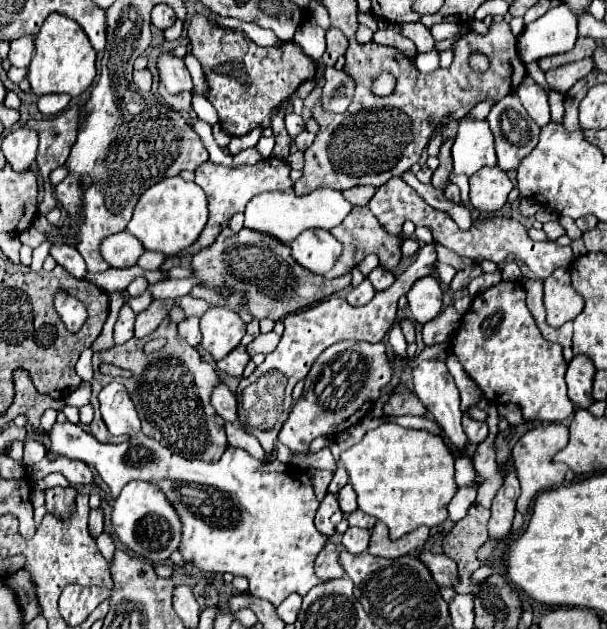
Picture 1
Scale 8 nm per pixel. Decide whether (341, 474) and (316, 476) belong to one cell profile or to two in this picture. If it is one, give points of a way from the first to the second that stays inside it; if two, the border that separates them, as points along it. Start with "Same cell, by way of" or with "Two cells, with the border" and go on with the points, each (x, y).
Two cells, with the border (328, 492), (329, 485), (331, 484), (333, 478), (333, 472)

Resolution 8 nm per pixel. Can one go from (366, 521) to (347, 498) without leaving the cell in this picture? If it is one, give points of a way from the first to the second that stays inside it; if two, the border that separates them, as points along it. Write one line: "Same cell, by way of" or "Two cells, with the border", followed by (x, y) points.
Two cells, with the border (346, 516), (349, 515), (349, 513), (354, 513), (355, 511), (357, 511), (358, 508)

